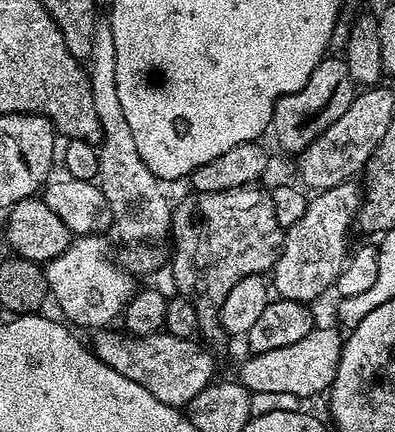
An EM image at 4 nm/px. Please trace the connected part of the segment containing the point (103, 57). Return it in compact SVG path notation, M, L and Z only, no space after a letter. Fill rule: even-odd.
M96 23L93 30L93 50L89 61L89 75L93 90L93 106L97 106L97 120L103 131L97 151L99 165L95 180L108 200L112 211L113 232L123 242L149 242L171 227L171 215L176 206L193 195L190 179L162 180L145 166L137 146L133 142L133 130L121 110L121 98L117 98L117 46L113 46L113 30L110 23Z

